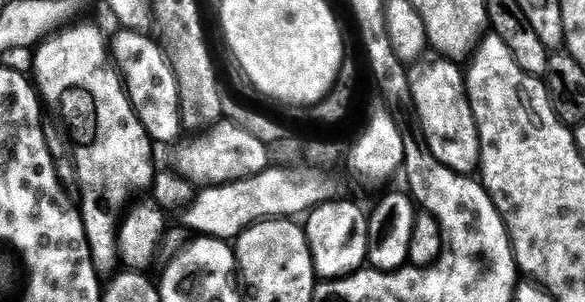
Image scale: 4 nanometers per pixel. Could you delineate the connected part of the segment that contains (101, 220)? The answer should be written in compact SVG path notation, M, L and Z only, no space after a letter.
M72 24L67 28L61 29L59 32L53 34L52 37L45 38L39 46L35 47L34 55L36 54L36 78L34 77L34 82L41 95L47 96L48 93L52 93L53 100L60 102L60 114L64 117L65 122L63 125L66 127L67 133L70 135L71 141L74 143L76 171L78 172L78 180L80 181L78 194L79 197L84 197L82 200L79 199L78 209L80 211L80 215L84 218L86 240L90 244L90 252L92 253L92 259L94 260L94 268L96 269L96 273L101 276L112 276L117 273L118 267L121 265L120 226L126 211L129 209L130 203L133 201L132 190L144 190L144 192L151 191L152 182L156 179L156 175L158 173L158 166L155 166L155 164L152 163L152 149L154 149L152 137L148 135L146 128L142 128L142 124L134 112L132 102L128 98L128 92L124 88L124 79L120 77L120 71L116 69L115 65L110 64L109 39L107 37L104 39L103 32L96 26L76 25L80 24Z

